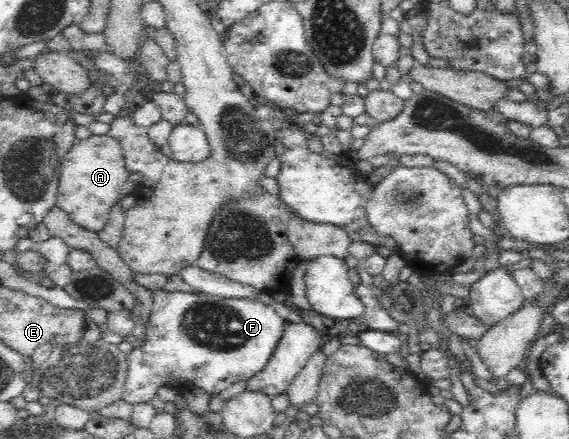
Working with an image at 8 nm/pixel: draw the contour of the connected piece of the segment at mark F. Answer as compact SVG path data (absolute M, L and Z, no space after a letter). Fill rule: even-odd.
M156 291L147 329L147 343L126 357L128 378L123 399L135 403L147 403L155 397L161 385L168 385L167 379L175 375L185 382L185 391L194 385L205 389L207 393L220 394L233 383L248 380L266 366L275 352L287 323L277 314L277 310L268 304L250 299L229 299L214 295Z

